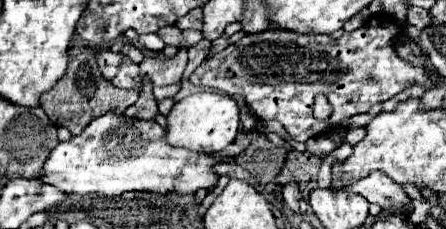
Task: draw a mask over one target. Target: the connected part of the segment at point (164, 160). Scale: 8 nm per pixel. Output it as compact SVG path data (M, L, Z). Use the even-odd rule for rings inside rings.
M106 113L98 119L94 119L82 135L72 137L72 141L62 141L52 153L48 163L44 165L44 177L42 181L48 185L54 185L62 193L76 193L76 195L90 195L98 193L104 197L116 197L126 191L148 191L148 193L178 193L178 195L190 195L198 189L212 191L218 183L218 175L214 171L214 165L222 159L216 159L208 153L196 153L190 149L176 149L170 147L164 139L164 129L156 121L140 121L134 117L122 117L116 113Z

